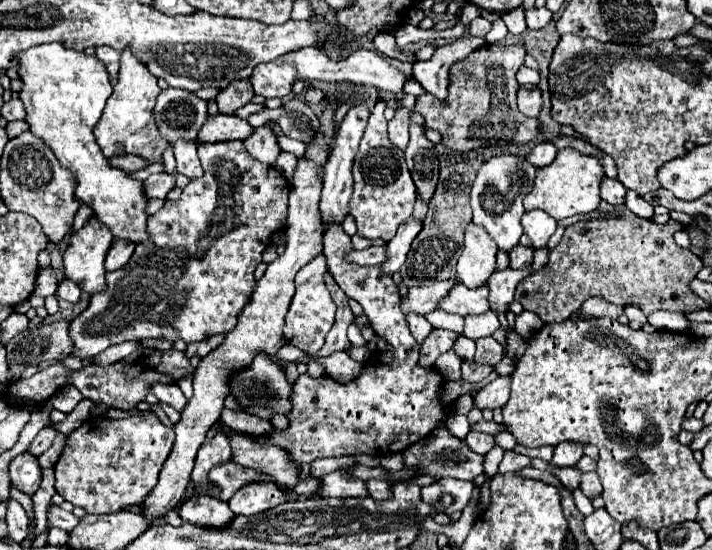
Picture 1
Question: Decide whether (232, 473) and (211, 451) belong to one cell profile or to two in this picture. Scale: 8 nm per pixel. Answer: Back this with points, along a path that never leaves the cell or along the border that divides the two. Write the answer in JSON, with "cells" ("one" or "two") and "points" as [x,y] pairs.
{"cells":"two","points":[[218,494],[220,493],[219,487],[215,483],[211,483],[208,476],[211,469],[226,464],[231,459]]}

